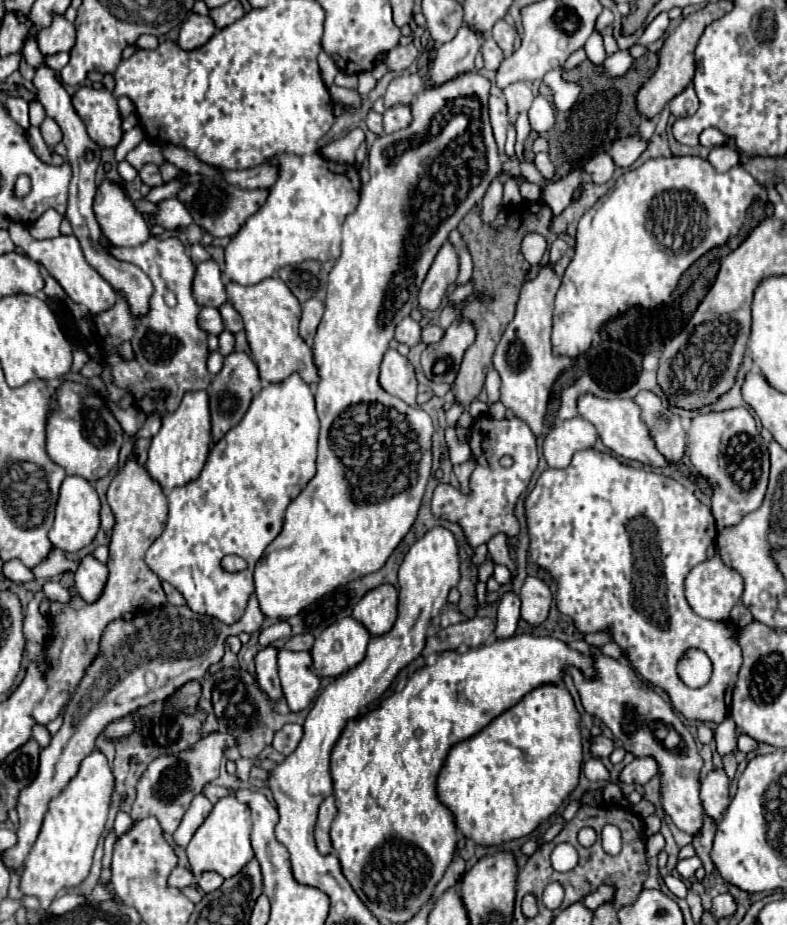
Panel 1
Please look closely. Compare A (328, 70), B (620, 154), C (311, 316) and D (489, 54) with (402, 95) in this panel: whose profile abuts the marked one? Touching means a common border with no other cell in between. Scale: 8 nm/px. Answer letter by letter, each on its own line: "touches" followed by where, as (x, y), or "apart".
A: apart
B: apart
C: apart
D: apart

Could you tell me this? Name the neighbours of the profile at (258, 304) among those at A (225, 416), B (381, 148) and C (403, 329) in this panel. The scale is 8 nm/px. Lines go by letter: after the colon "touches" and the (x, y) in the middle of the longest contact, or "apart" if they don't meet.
A: touches (257, 368)
B: touches (316, 365)
C: apart

